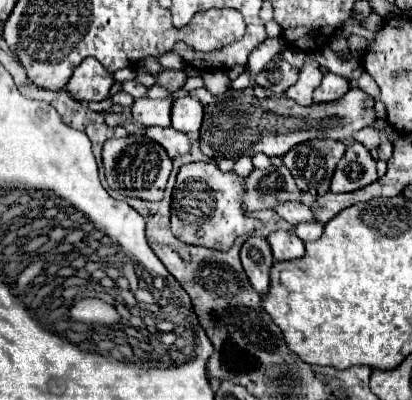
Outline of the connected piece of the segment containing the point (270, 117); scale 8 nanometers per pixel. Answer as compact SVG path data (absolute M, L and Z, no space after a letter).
M206 88L194 90L198 100L204 104L204 126L200 130L200 148L206 156L238 158L252 156L256 152L268 156L284 156L292 146L312 138L332 138L350 142L354 134L376 120L374 110L364 108L366 94L360 88L350 88L340 100L328 104L298 106L298 102L280 96L274 100L256 100L256 96L244 94L242 90L228 90L222 96L210 94Z

